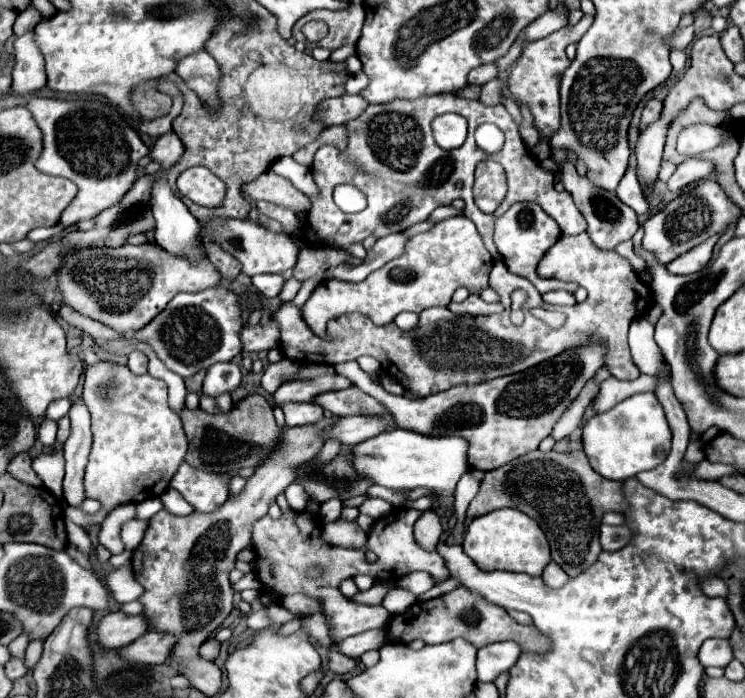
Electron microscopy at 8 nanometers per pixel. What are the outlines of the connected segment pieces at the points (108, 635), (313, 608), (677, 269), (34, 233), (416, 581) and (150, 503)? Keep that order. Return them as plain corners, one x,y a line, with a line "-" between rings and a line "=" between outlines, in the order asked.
123,612
107,614
97,626
97,638
105,648
125,648
149,630
143,614
129,616
=
305,594
285,596
285,598
281,600
281,606
287,608
289,612
297,614
297,616
305,616
305,614
321,612
321,604
317,604
317,600
309,600
=
713,236
711,240
707,240
705,244
693,248
691,252
685,252
683,256
679,256
677,260
669,262
667,264
667,270
671,274
693,274
693,272
699,272
701,268
705,268
705,264
709,262
711,258
711,250
715,246
719,236
=
57,225
52,227
39,227
29,232
27,238
34,242
47,241
58,235
63,229
63,227
=
411,572
399,578
397,581
398,586
413,592
415,596
425,594
425,592
427,592
427,590
431,590
435,584
437,584
437,582
435,582
435,578
433,578
433,576
429,576
427,572
=
149,498
149,500
143,500
137,504
137,518
151,518
155,516
159,510
163,508
163,502
161,498

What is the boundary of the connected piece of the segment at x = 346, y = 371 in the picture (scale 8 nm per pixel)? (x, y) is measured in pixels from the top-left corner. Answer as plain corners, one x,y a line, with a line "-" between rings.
595,340
593,344
587,344
585,348
575,348
573,352
563,352
563,356
555,356
553,360
547,360
545,364
533,366
525,372
503,376
497,380
489,380
485,384
473,384
473,386
461,384
461,386
449,388
441,394
431,394
431,396
419,398
419,400
411,400
405,396
393,396
393,394
385,392
377,382
371,380
371,376
367,372
363,372
359,368
357,362
337,364
335,370
337,370
337,374
349,378
353,386
361,388
363,392
373,396
377,402
381,402
389,412
393,412
393,418
395,418
399,428
413,428
413,430
417,430
421,434
429,434
429,436
433,436
433,434
465,436
471,444
469,446
469,466
475,470
487,472
487,470
493,470
493,468
507,464
509,460
515,460
517,456
523,456
531,450
537,450
541,440
551,434
551,430
553,430
555,422
561,418
561,414
579,396
579,392
583,390
587,380
591,380
595,376
595,372
603,366
601,364
603,356
605,356
605,346
599,340

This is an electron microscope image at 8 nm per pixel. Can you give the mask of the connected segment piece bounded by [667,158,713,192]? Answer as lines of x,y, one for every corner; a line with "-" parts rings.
689,158
677,166
673,176
667,180
667,188
671,192
677,192
687,184
693,184
693,182
699,182
699,180
711,176
711,172
713,172
713,164
709,164
707,160

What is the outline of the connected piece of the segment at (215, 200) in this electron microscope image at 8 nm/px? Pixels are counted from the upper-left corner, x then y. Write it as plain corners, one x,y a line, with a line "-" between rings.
203,166
185,170
177,178
177,188
189,200
208,208
220,207
226,194
224,182

